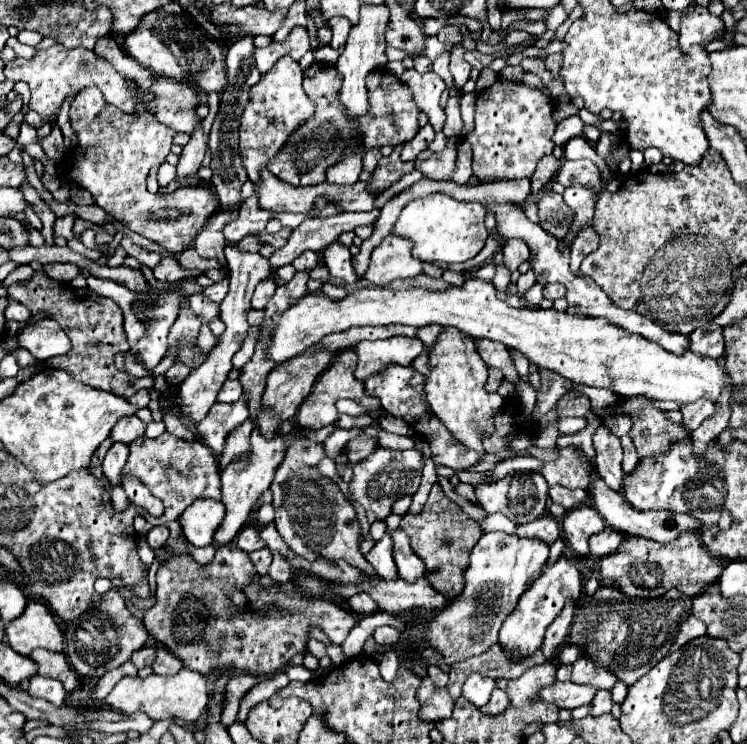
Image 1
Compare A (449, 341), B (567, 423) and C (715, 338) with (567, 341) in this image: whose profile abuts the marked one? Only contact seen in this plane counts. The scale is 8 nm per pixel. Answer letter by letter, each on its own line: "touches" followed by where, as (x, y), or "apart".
A: touches (460, 330)
B: apart
C: touches (699, 355)

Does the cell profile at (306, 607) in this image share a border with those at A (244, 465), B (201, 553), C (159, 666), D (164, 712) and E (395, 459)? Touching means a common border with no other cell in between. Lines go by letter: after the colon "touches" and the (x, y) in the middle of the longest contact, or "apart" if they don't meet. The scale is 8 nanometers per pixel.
A: touches (225, 544)
B: touches (206, 564)
C: touches (173, 654)
D: touches (196, 670)
E: apart

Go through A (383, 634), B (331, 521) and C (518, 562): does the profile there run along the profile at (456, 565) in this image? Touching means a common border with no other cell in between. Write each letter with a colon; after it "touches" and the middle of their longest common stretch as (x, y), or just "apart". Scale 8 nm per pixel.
A: apart
B: apart
C: touches (466, 568)

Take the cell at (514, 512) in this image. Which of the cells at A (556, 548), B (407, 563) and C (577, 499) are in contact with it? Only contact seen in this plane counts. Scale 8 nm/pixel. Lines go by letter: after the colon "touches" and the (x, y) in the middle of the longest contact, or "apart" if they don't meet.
A: apart
B: apart
C: touches (547, 494)

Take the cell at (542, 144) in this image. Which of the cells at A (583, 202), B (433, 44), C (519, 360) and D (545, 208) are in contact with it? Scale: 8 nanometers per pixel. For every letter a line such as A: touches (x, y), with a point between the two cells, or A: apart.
A: apart
B: apart
C: apart
D: apart

